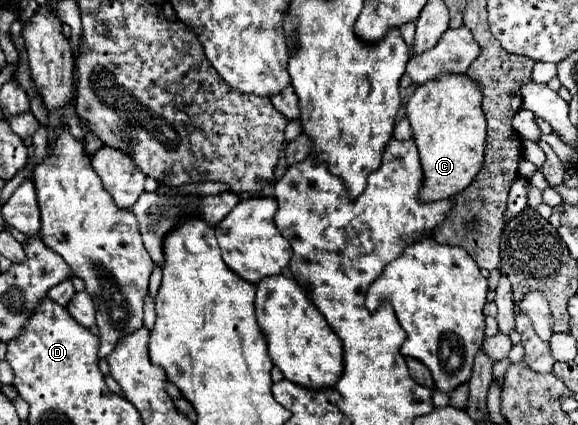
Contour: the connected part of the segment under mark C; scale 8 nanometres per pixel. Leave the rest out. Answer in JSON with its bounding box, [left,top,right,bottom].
[407,74,487,202]

